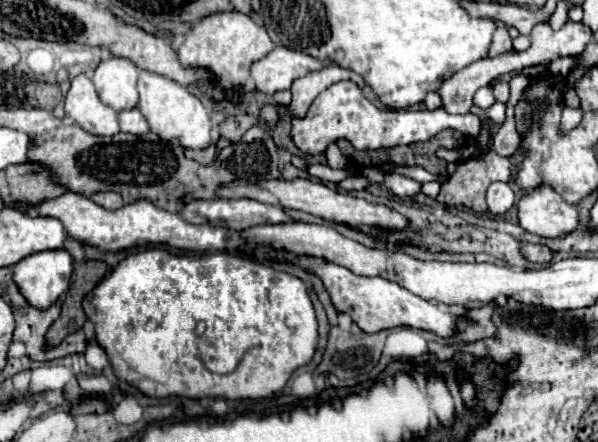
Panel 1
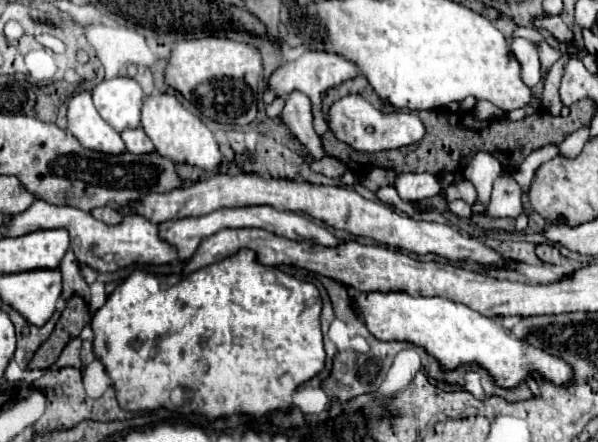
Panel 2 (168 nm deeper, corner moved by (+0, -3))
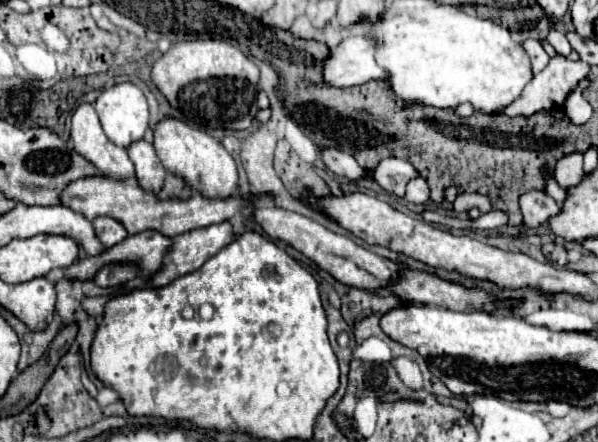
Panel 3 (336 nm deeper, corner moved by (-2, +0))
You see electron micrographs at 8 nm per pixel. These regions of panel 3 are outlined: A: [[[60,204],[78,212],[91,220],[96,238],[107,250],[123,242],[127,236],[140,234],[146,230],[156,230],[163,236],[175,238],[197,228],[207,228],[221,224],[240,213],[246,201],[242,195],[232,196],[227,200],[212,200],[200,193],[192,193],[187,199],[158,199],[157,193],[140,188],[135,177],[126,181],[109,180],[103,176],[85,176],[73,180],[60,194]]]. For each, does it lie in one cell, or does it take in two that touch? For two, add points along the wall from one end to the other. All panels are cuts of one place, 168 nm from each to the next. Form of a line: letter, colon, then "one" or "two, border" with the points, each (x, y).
A: two, border (91, 221), (96, 216), (110, 216), (123, 226), (128, 235)

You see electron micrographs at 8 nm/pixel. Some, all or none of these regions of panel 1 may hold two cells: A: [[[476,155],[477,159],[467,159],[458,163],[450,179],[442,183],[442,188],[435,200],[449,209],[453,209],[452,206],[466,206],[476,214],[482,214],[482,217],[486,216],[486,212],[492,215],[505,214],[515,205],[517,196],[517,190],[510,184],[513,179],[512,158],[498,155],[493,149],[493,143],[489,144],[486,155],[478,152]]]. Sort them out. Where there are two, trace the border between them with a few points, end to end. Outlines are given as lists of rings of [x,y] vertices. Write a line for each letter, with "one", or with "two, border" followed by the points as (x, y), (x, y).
A: two, border (509, 183), (507, 181), (495, 180), (487, 188), (484, 196), (487, 211)

